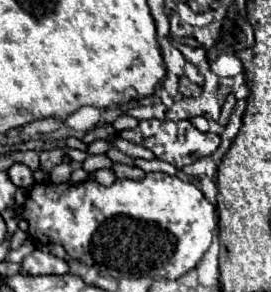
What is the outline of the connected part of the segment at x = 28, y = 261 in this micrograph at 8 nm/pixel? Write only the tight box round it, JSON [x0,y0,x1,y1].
[21,249,69,275]

